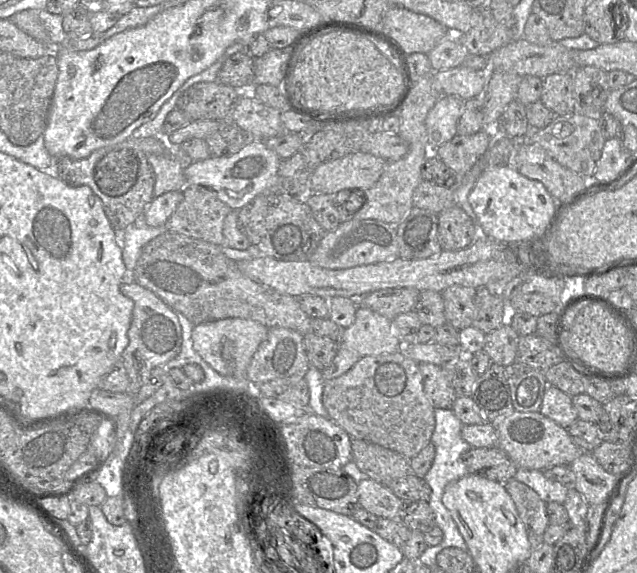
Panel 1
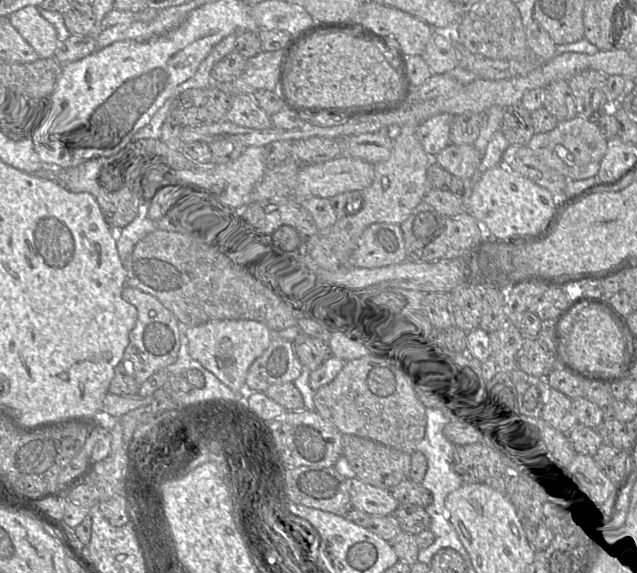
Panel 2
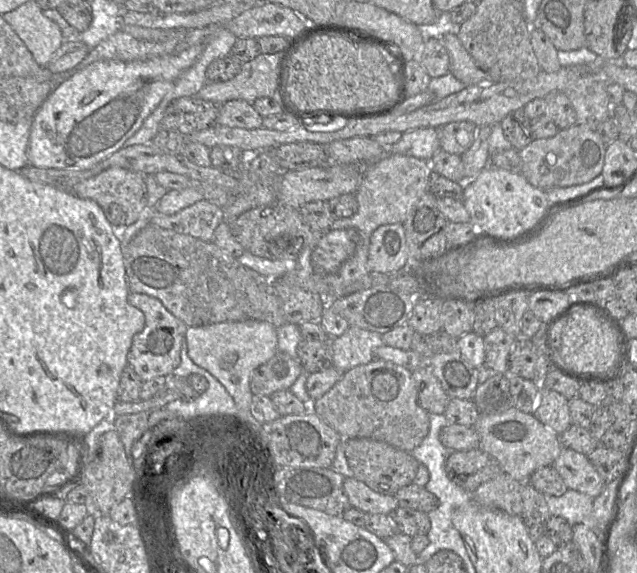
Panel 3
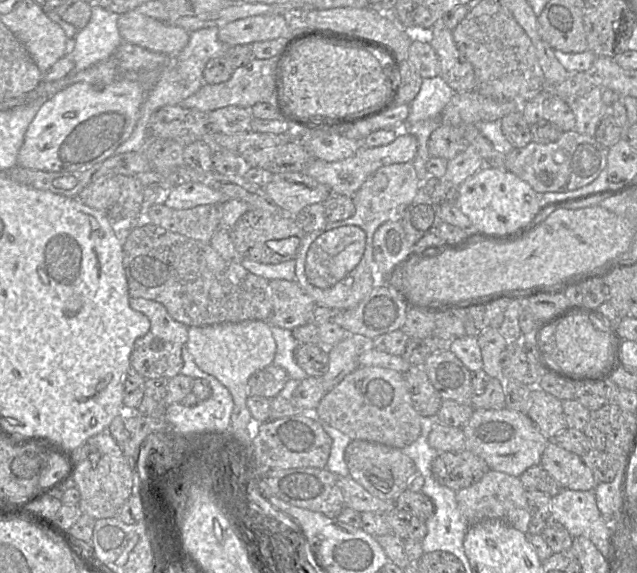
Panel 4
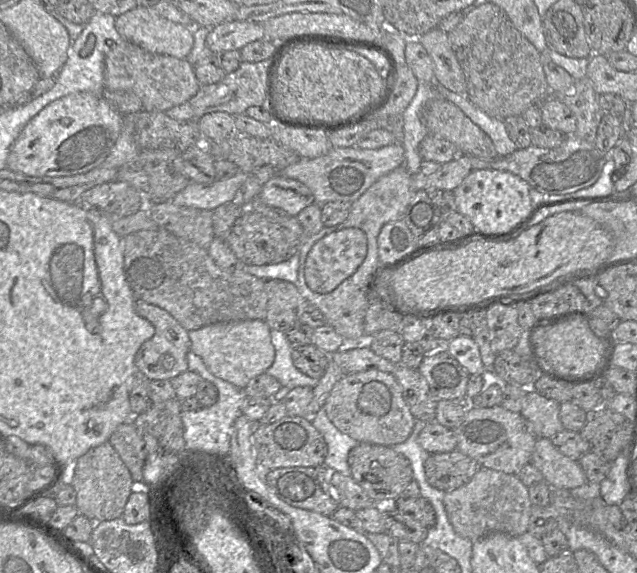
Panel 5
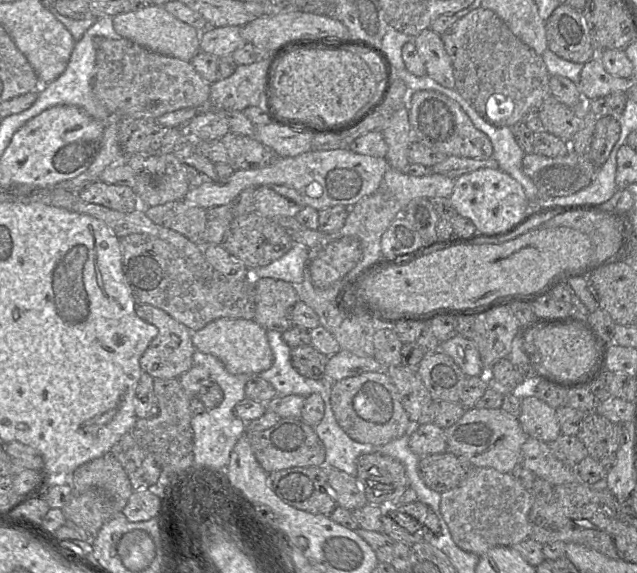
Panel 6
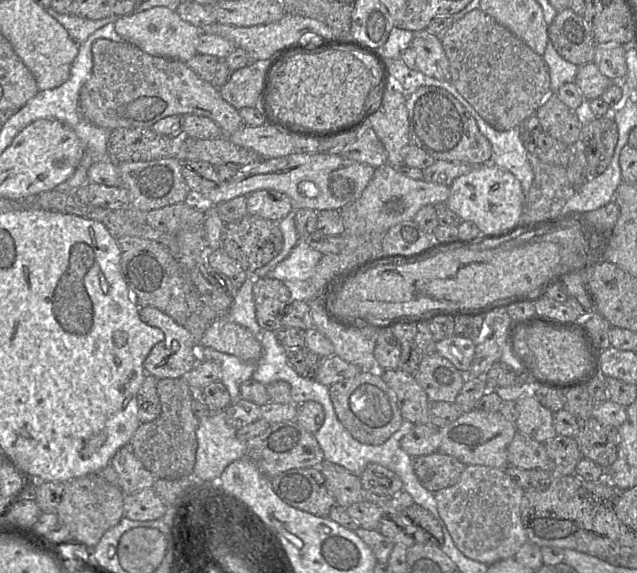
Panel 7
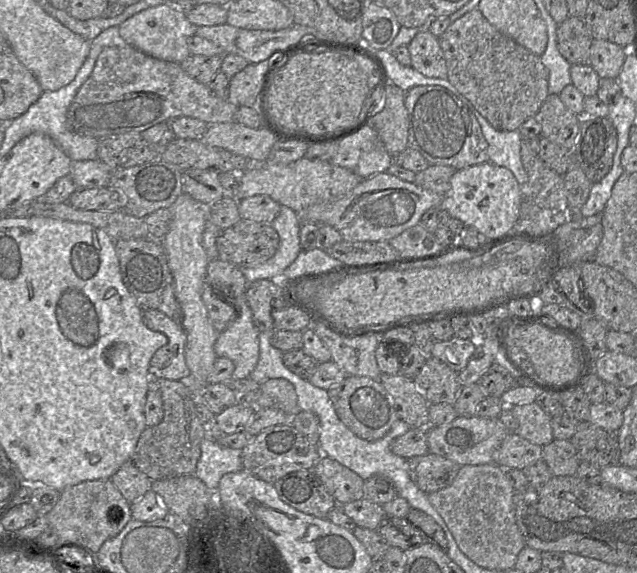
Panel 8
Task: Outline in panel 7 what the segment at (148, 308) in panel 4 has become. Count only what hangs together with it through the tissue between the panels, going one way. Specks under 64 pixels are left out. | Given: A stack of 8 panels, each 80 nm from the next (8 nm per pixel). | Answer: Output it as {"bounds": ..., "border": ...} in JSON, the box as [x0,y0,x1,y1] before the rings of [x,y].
{"bounds":[139,307,197,379],"border":[[[154,307],[140,308],[139,316],[144,323],[159,328],[164,333],[164,340],[153,346],[143,363],[146,374],[151,374],[157,379],[179,379],[190,372],[197,364],[197,346],[189,330]]]}

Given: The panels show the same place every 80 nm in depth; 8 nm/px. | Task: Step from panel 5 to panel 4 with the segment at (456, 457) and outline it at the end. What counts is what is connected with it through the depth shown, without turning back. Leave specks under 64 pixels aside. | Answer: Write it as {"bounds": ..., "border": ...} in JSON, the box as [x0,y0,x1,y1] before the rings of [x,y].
{"bounds":[431,450,489,492],"border":[[[470,450],[441,452],[431,464],[434,479],[456,492],[477,483],[489,471],[488,464]]]}

